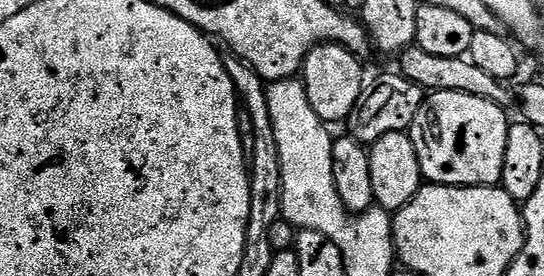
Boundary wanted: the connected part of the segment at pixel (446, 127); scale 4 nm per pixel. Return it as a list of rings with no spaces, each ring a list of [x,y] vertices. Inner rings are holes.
[[[439,91],[438,93],[430,92],[424,103],[419,107],[419,115],[415,115],[413,126],[407,130],[411,143],[415,143],[415,155],[419,155],[419,167],[421,168],[422,178],[426,182],[435,185],[492,185],[496,186],[503,175],[503,159],[507,151],[507,143],[509,142],[509,126],[511,118],[508,117],[506,110],[500,105],[491,103],[482,97],[475,95],[467,95],[459,91]]]

